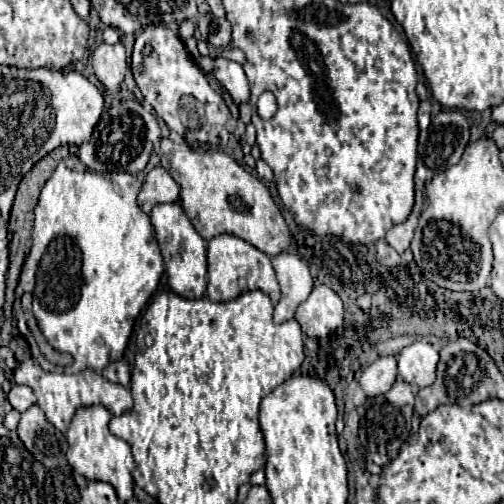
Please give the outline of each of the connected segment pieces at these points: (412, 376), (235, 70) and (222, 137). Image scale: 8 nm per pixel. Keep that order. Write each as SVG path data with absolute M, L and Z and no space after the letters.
M415 341L413 345L405 347L399 357L399 375L403 381L411 383L413 387L427 387L435 381L435 365L439 361L437 349L427 341Z
M219 55L219 57L215 57L213 73L215 73L217 81L229 91L229 95L233 97L233 101L237 105L249 101L249 83L247 83L243 65Z
M149 25L135 39L135 49L131 57L131 71L137 87L141 89L145 101L155 109L171 131L185 137L187 141L227 145L229 133L225 123L229 119L229 109L219 93L215 93L185 49L183 39L165 25Z

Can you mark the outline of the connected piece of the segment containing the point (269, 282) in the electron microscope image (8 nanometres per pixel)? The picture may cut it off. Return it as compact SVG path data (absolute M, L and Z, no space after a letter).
M217 235L207 245L207 288L206 295L211 301L223 303L239 297L245 291L259 289L271 297L273 303L279 301L279 283L271 267L271 259L253 247L251 243L235 235Z

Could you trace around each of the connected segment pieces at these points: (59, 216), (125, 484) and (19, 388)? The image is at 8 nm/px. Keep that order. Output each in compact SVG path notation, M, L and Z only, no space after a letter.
M61 161L39 195L33 245L25 259L19 287L31 291L33 315L49 345L59 353L73 355L75 361L71 367L65 367L67 373L85 371L87 367L101 373L111 361L119 361L137 315L157 291L163 273L163 257L149 217L137 207L139 189L141 181L129 173L119 173L111 179L109 175L83 171L81 167L71 169L67 161Z
M101 405L79 409L67 431L67 441L69 441L67 463L73 467L73 471L79 471L79 475L83 475L87 479L105 481L105 483L113 485L119 501L127 503L127 499L133 497L131 471L135 469L135 461L133 461L129 445L109 431L109 421L111 421L111 413Z
M13 385L13 389L7 393L7 399L9 399L9 403L13 405L13 409L17 409L17 411L25 411L25 409L29 409L31 405L35 405L37 403L37 399L35 399L35 393L31 391L31 387L27 387L27 385Z

